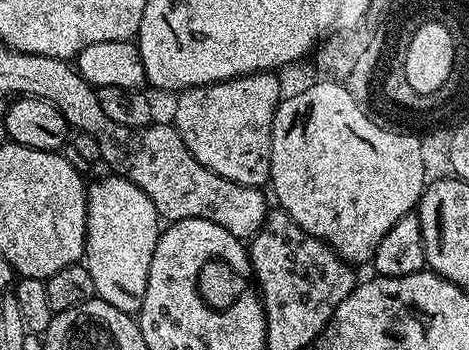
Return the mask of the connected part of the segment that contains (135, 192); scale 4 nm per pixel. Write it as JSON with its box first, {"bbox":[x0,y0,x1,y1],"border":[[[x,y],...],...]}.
{"bbox":[83,174,163,314],"border":[[[105,174],[102,180],[88,185],[85,193],[87,218],[85,219],[85,254],[83,263],[91,274],[91,282],[95,282],[95,290],[100,299],[111,306],[130,314],[140,313],[143,294],[147,290],[147,274],[151,266],[151,258],[155,254],[157,239],[163,231],[162,221],[155,210],[155,202],[135,186],[127,178],[116,174]]]}

